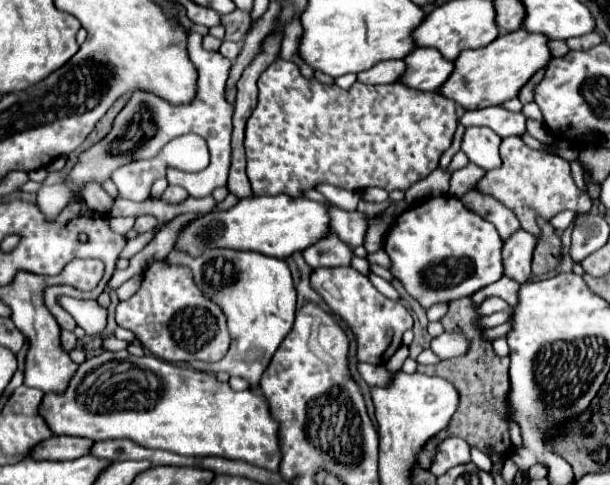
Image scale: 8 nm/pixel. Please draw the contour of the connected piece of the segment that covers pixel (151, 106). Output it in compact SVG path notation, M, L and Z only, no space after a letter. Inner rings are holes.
M189 32L189 46L187 46L189 58L193 60L193 64L199 72L199 80L197 80L199 90L197 90L193 104L171 106L171 104L165 104L163 100L157 100L157 96L149 96L147 92L135 92L131 96L131 100L127 102L127 106L115 118L113 130L99 144L91 146L87 152L83 152L79 156L79 162L69 176L73 180L73 184L77 186L77 190L81 190L81 186L85 186L89 180L95 180L101 184L121 164L127 164L131 160L141 160L141 158L155 158L167 142L171 142L177 136L189 134L189 132L205 138L209 152L211 152L211 164L205 170L201 170L199 174L189 174L189 172L181 172L181 170L179 170L179 174L167 174L169 184L183 186L189 192L189 196L193 196L193 198L209 196L213 192L213 188L227 184L227 174L229 174L229 164L231 164L229 140L231 140L233 106L229 106L229 102L225 100L225 82L227 82L227 74L231 68L231 60L227 60L219 52L205 50L201 40L203 40L201 34Z

